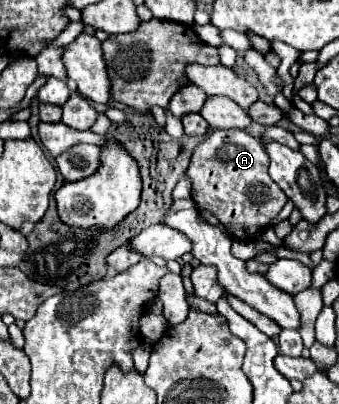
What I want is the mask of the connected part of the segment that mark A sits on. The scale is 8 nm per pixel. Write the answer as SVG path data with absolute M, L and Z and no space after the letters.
M214 129L196 149L188 167L188 177L192 179L192 199L196 207L200 209L198 213L214 227L226 231L230 239L240 239L240 241L252 241L260 235L270 225L270 219L274 219L282 207L286 205L286 195L282 195L282 189L276 187L276 183L268 175L268 163L270 157L260 143L260 139L250 137L246 131L238 129Z

